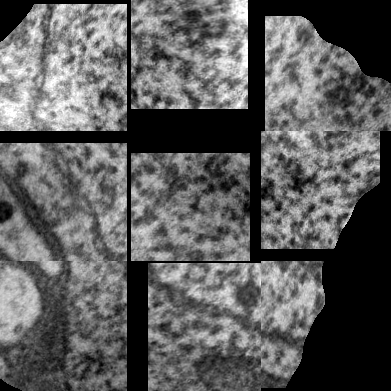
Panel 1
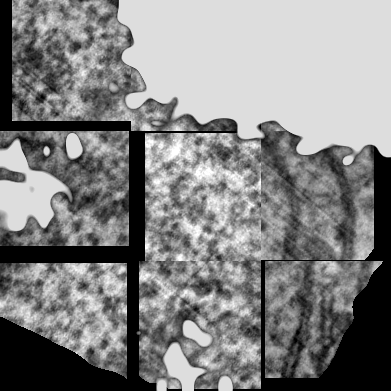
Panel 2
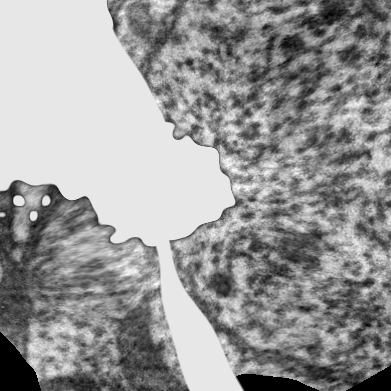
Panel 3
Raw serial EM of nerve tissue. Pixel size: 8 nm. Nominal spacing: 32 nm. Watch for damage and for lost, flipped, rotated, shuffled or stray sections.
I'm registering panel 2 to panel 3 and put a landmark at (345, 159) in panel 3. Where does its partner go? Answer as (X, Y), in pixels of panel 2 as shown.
(90, 197)

